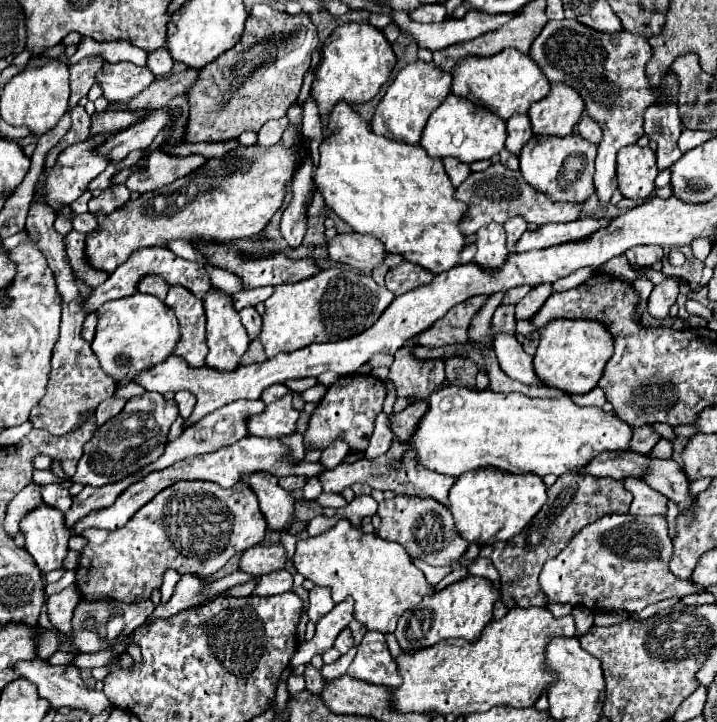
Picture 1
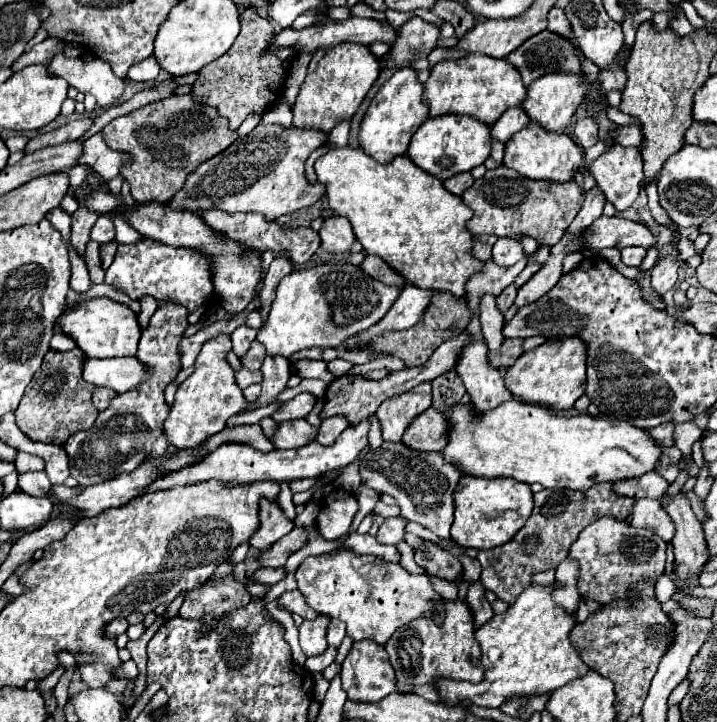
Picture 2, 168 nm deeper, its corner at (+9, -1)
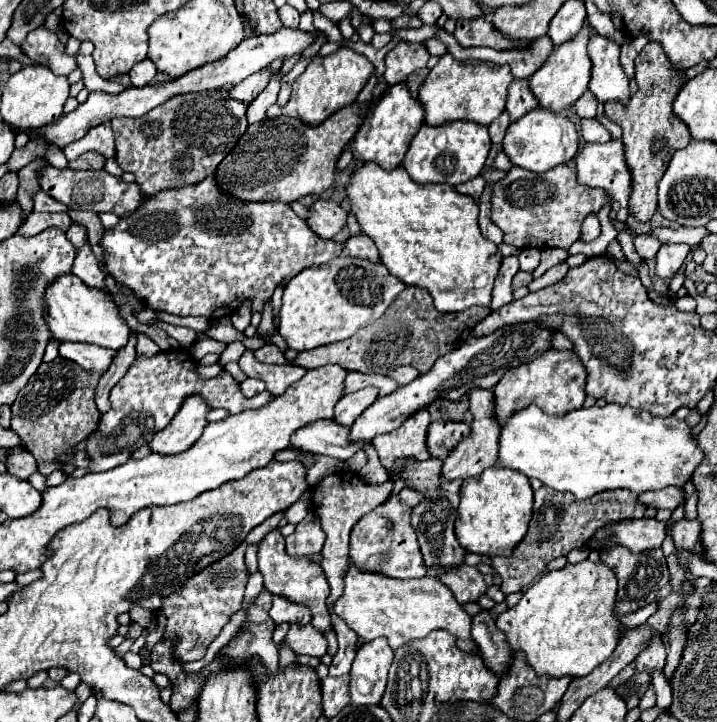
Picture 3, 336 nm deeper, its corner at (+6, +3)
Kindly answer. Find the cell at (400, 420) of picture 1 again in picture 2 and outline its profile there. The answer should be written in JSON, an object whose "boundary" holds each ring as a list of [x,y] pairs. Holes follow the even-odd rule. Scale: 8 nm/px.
{"boundary":[[[429,408],[421,418],[417,418],[417,422],[413,422],[413,426],[409,426],[403,444],[421,452],[441,452],[447,444],[449,432],[451,426],[445,414]]]}

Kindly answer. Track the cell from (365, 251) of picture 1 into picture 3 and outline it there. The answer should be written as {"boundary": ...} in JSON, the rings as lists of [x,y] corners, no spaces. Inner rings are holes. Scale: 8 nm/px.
{"boundary":[[[318,200],[310,206],[308,226],[320,238],[334,238],[346,226],[346,218],[348,212],[340,204],[332,200]]]}

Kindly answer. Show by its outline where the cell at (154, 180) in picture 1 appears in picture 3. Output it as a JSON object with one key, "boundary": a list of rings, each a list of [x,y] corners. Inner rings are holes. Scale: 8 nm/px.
{"boundary":[[[104,122],[100,126],[94,126],[92,130],[86,132],[84,138],[68,144],[64,148],[64,154],[68,160],[76,160],[80,154],[84,152],[96,152],[102,154],[106,160],[114,156],[114,148],[112,148],[112,128],[110,122]]]}

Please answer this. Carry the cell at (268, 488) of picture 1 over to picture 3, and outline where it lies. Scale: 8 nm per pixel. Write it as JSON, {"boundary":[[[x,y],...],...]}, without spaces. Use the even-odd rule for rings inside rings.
{"boundary":[[[274,528],[272,532],[268,532],[260,540],[260,544],[258,544],[258,568],[264,576],[264,586],[268,592],[286,596],[292,602],[308,606],[312,612],[312,626],[320,632],[332,630],[332,620],[330,620],[330,612],[326,606],[330,586],[328,586],[328,580],[324,578],[322,568],[318,564],[310,562],[308,558],[290,558],[284,550],[284,536],[282,536],[280,528]]]}

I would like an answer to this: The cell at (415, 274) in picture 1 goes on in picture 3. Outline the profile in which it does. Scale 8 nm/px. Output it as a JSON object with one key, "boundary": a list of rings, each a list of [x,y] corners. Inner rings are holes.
{"boundary":[[[366,234],[352,236],[352,238],[346,242],[346,250],[348,250],[348,254],[354,256],[354,258],[364,258],[364,260],[370,260],[370,262],[380,262],[376,244],[374,244]]]}

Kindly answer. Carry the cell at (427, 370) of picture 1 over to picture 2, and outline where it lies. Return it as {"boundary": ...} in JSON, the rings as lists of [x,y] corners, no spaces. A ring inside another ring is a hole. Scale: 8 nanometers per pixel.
{"boundary":[[[419,384],[413,390],[381,404],[377,418],[381,422],[381,436],[385,442],[401,442],[407,426],[431,406],[431,384]]]}

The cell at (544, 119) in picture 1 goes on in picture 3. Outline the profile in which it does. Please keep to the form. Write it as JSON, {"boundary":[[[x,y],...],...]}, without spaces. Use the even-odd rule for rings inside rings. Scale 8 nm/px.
{"boundary":[[[584,24],[580,34],[572,42],[558,46],[552,52],[552,56],[548,56],[548,60],[542,64],[542,68],[530,78],[530,90],[538,98],[540,108],[550,112],[566,112],[588,90],[588,82],[592,74],[592,62],[586,52],[588,36],[590,36],[590,30],[588,30],[588,24]]]}

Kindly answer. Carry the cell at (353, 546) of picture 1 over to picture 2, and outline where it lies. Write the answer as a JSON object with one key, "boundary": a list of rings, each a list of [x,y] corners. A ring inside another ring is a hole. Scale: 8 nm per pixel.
{"boundary":[[[337,552],[333,558],[331,554],[309,556],[297,568],[297,584],[301,594],[305,594],[307,604],[319,614],[341,618],[347,624],[347,636],[353,640],[371,638],[377,644],[385,644],[401,626],[409,624],[411,620],[433,618],[437,624],[441,624],[445,618],[445,608],[441,604],[443,598],[433,590],[429,576],[413,576],[399,564],[389,564],[387,568],[387,562],[377,556],[357,556],[353,552]]]}

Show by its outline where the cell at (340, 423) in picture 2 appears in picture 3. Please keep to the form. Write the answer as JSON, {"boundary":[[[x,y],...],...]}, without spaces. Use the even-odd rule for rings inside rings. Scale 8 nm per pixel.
{"boundary":[[[364,388],[342,396],[340,402],[334,406],[334,422],[342,426],[352,426],[356,416],[362,414],[366,406],[370,406],[376,398],[378,398],[378,388]]]}

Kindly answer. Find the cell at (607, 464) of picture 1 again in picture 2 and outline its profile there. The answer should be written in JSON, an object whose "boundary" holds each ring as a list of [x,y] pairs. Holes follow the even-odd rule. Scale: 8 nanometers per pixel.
{"boundary":[[[645,474],[645,478],[635,478],[629,482],[617,482],[617,484],[613,484],[613,488],[617,494],[633,498],[633,500],[641,500],[641,498],[659,500],[667,492],[669,482],[659,474]]]}

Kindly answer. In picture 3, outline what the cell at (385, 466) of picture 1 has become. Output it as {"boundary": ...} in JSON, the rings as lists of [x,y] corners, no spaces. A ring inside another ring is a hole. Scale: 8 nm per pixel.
{"boundary":[[[408,458],[408,462],[404,462],[404,470],[400,470],[400,474],[392,474],[392,478],[404,480],[406,488],[412,488],[418,494],[422,494],[422,502],[412,508],[410,520],[418,534],[418,544],[426,566],[460,566],[464,562],[466,550],[458,546],[458,538],[454,534],[454,520],[456,520],[462,482],[444,478],[442,464],[444,462],[440,458],[428,458],[424,462]]]}

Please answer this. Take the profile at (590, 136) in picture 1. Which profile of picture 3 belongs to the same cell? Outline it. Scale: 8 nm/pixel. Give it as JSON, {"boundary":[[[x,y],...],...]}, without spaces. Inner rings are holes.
{"boundary":[[[584,118],[580,122],[580,132],[586,142],[598,142],[598,138],[600,138],[600,142],[610,140],[610,132],[596,118]]]}

